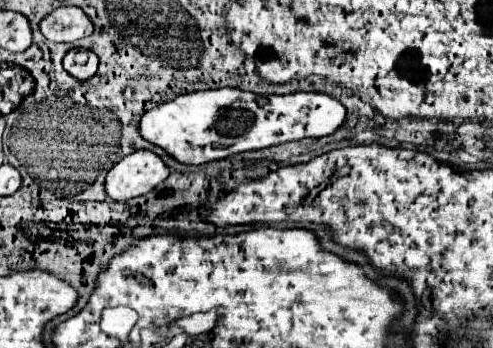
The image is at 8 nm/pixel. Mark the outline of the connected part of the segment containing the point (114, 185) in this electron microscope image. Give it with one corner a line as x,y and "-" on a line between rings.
137,150
119,160
105,178
105,192
115,202
125,202
151,192
169,176
163,160
149,152

